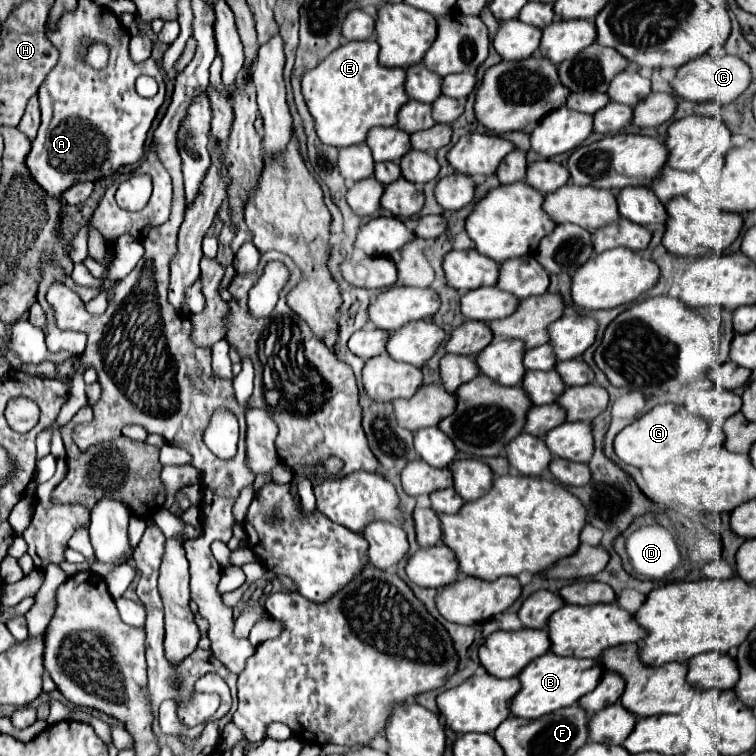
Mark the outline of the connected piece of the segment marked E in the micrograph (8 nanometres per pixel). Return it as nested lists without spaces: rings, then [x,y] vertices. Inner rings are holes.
[[[346,42],[326,56],[316,68],[304,72],[302,76],[302,94],[308,104],[308,110],[316,122],[316,134],[324,144],[344,148],[360,144],[366,140],[366,134],[372,126],[394,126],[396,114],[402,104],[408,102],[404,92],[404,68],[386,68],[378,62],[378,42]]]

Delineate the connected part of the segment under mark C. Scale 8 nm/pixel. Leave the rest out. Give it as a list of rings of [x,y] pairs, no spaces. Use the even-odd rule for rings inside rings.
[[[704,54],[698,56],[694,60],[690,60],[688,64],[680,66],[676,76],[670,80],[670,86],[674,90],[674,94],[678,94],[684,100],[690,102],[708,102],[714,100],[716,104],[724,106],[730,104],[736,96],[740,96],[750,84],[750,72],[748,72],[748,64],[744,64],[738,56],[712,56],[712,54]]]

